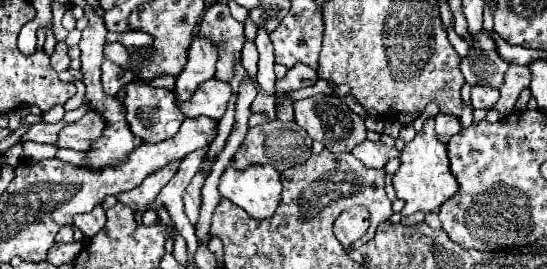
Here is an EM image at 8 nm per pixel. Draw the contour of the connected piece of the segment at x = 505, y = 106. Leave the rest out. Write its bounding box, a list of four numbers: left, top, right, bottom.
[493,63,531,117]

